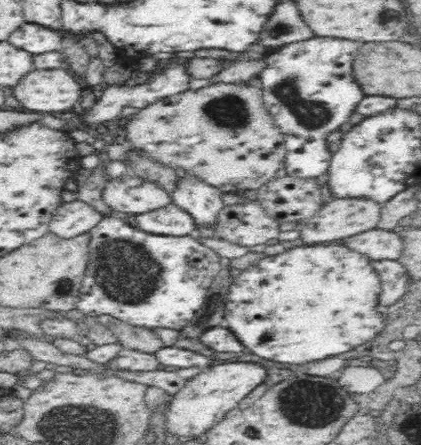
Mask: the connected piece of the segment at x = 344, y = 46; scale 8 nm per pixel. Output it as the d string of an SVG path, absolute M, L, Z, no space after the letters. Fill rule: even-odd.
M310 38L306 42L293 42L276 50L271 50L264 57L264 68L260 70L261 91L264 106L280 126L284 138L286 138L286 170L290 176L300 178L316 178L325 174L330 164L330 152L326 146L326 136L346 124L350 114L358 102L364 98L360 86L356 84L352 76L352 64L356 58L356 52L360 50L360 42L342 40L342 38Z

